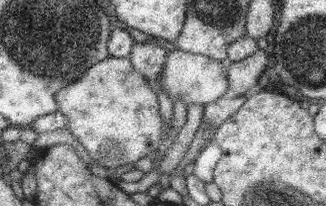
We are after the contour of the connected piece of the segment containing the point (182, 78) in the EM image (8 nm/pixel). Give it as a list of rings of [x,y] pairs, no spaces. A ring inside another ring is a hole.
[[[177,47],[173,52],[168,51],[167,60],[163,64],[163,72],[159,75],[161,75],[161,84],[157,92],[164,90],[173,103],[176,99],[181,99],[188,106],[201,104],[206,107],[211,102],[224,97],[228,89],[228,70],[223,67],[221,61],[203,54],[185,52]]]

